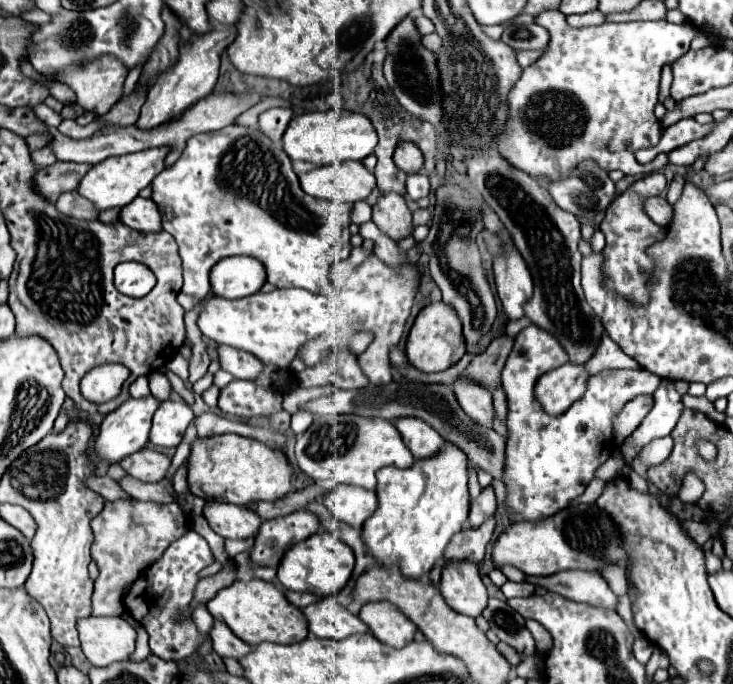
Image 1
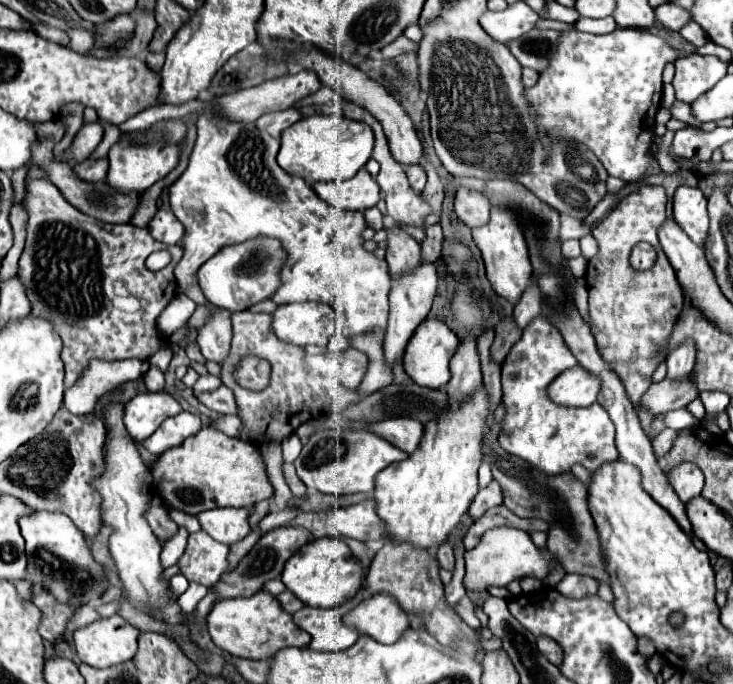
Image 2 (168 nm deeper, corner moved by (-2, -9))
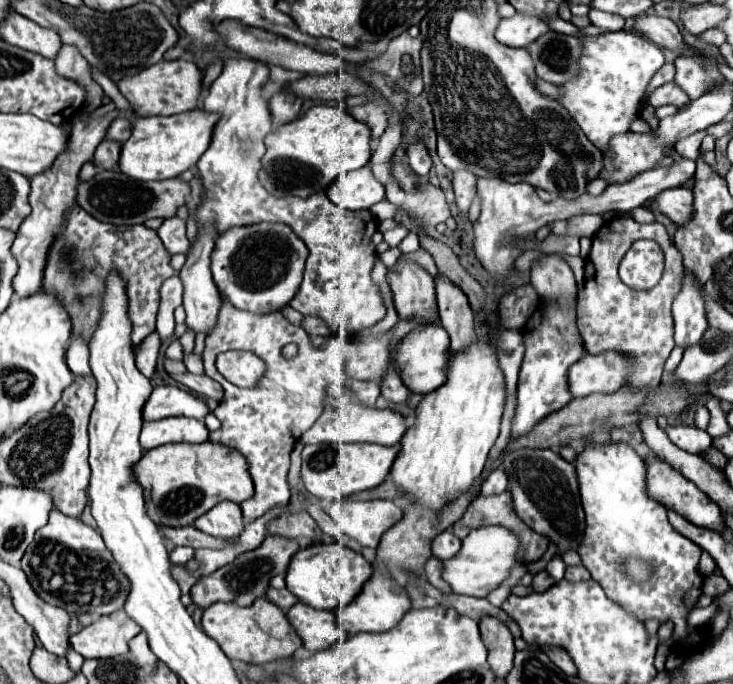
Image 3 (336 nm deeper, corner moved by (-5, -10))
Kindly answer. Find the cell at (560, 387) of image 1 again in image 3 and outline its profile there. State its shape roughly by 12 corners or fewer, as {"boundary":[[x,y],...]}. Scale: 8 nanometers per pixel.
{"boundary":[[585,354],[569,368],[573,398],[625,384],[623,354]]}

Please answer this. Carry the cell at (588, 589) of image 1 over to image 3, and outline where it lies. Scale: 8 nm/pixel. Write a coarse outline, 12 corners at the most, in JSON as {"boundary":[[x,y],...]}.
{"boundary":[[567,566],[565,580],[589,580],[589,570],[583,566]]}

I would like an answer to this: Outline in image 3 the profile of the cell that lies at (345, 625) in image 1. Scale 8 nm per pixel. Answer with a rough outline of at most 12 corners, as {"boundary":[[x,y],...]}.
{"boundary":[[297,602],[287,618],[309,652],[347,638],[335,612]]}

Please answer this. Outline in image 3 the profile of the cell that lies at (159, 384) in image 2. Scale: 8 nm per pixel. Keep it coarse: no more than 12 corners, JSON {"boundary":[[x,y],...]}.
{"boundary":[[149,334],[139,344],[135,360],[147,378],[155,374],[159,334]]}

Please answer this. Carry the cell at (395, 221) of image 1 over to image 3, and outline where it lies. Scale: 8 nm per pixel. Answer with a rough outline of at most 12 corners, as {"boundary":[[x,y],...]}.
{"boundary":[[413,260],[387,272],[399,318],[437,320],[435,282]]}

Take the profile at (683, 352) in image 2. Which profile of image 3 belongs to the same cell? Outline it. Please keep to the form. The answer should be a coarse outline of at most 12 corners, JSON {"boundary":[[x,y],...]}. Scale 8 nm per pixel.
{"boundary":[[689,274],[673,302],[675,346],[689,348],[707,330],[703,298]]}

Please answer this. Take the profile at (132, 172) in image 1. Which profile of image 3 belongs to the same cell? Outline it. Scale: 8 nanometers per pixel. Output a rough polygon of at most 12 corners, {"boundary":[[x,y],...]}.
{"boundary":[[93,80],[131,122],[119,168],[129,178],[167,180],[197,164],[217,114],[191,110],[135,118],[115,82]]}

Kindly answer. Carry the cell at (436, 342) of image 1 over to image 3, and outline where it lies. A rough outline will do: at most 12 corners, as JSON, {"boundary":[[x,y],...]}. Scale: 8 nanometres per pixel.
{"boundary":[[419,324],[395,356],[405,386],[429,394],[451,360],[441,324]]}

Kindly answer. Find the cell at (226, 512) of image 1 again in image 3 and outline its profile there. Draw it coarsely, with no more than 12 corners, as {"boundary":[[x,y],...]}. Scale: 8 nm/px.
{"boundary":[[219,502],[195,526],[215,538],[243,532],[241,506]]}

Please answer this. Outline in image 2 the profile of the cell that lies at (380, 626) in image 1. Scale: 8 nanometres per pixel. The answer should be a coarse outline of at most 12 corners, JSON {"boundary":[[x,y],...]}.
{"boundary":[[376,593],[344,623],[378,643],[398,641],[410,625],[396,599]]}

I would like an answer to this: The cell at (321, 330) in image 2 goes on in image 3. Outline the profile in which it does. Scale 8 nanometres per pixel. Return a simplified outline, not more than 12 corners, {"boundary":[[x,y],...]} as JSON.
{"boundary":[[305,316],[301,328],[309,336],[329,336],[327,324],[319,318]]}

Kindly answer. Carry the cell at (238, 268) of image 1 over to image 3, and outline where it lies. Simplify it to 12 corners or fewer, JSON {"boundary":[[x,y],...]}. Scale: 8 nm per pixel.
{"boundary":[[261,222],[215,240],[211,274],[235,308],[295,296],[307,246]]}

